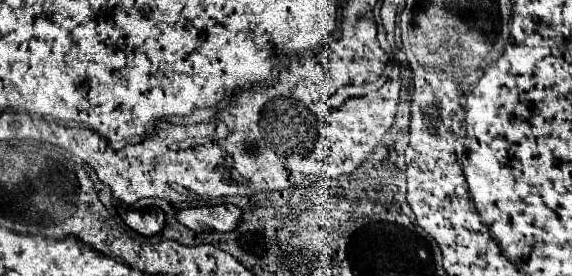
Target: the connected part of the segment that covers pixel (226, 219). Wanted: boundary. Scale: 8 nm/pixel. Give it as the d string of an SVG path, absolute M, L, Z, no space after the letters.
M232 204L222 206L202 206L202 208L184 208L178 212L178 222L188 226L194 232L202 232L204 228L216 230L216 232L232 232L240 218L242 210Z

